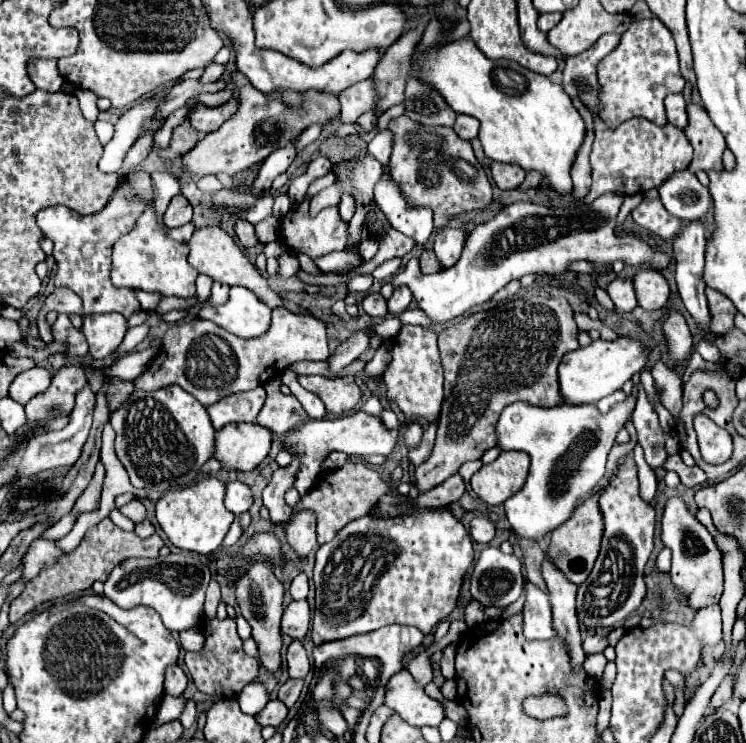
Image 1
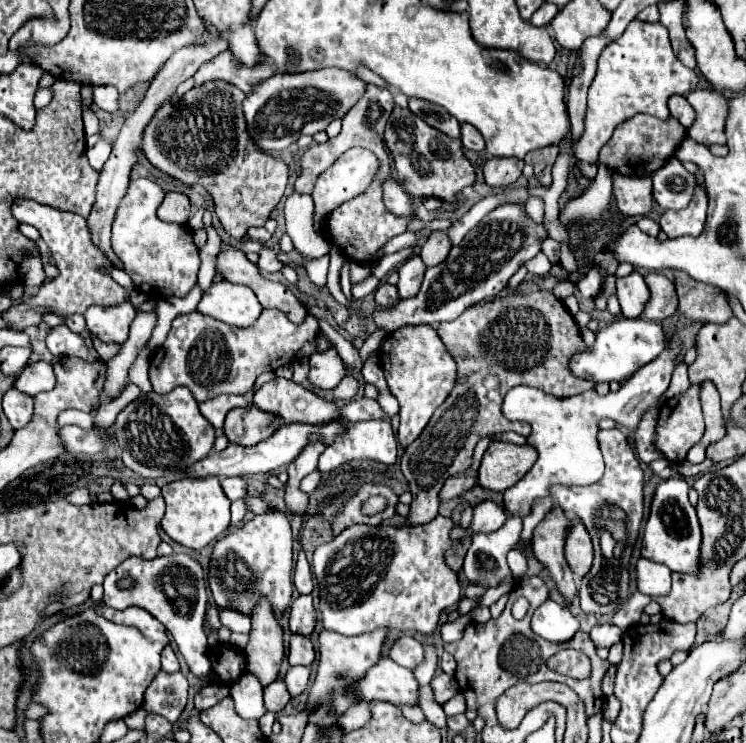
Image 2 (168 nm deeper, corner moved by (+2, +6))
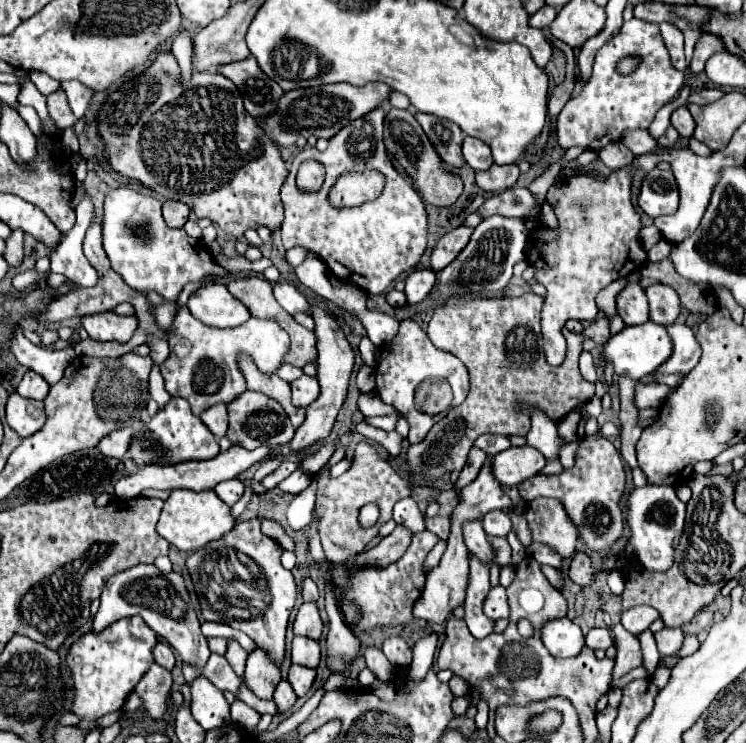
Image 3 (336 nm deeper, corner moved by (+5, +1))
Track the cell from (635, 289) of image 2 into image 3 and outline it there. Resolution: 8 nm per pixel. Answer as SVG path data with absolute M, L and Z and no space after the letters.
M639 272L631 274L631 280L629 280L627 288L617 296L617 310L619 310L619 316L623 318L623 322L627 326L643 324L643 322L649 320L647 296L645 296L645 290L635 280L637 276L639 276Z

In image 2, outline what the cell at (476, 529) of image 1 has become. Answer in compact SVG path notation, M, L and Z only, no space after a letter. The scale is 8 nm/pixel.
M482 501L474 507L474 517L472 523L462 529L462 535L476 535L476 533L492 533L496 529L500 529L506 521L506 511L496 505L494 501Z

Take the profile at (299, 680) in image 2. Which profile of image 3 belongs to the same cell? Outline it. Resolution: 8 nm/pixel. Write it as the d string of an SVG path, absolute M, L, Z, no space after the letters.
M293 664L293 666L289 668L289 682L291 682L291 686L293 686L293 690L295 690L295 694L297 694L299 698L309 692L309 688L311 688L313 682L315 682L315 676L317 676L315 668L297 666L297 664Z

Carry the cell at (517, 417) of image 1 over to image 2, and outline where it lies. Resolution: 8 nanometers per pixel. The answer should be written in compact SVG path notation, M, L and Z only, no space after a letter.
M672 343L664 353L660 353L650 365L638 369L618 391L610 391L606 397L600 397L596 389L588 389L574 397L554 397L542 393L534 387L514 387L508 391L502 403L502 413L510 421L524 421L532 427L526 441L538 451L538 459L534 467L522 477L514 487L506 489L504 507L510 515L524 519L532 511L532 503L544 497L552 497L550 489L554 485L590 485L596 483L604 473L604 459L598 443L598 423L604 418L612 419L618 425L630 429L630 437L634 439L638 423L646 411L658 407L662 393L670 385L670 375L674 369L674 359L680 351L678 343Z

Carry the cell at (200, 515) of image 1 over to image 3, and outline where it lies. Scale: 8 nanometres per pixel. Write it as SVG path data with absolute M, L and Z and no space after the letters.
M235 478L235 480L225 480L225 482L217 484L215 492L213 490L201 490L201 492L173 490L171 496L165 500L161 518L157 522L159 536L163 536L169 544L177 546L179 550L195 552L195 550L203 548L205 544L209 544L209 542L221 538L223 534L227 534L235 526L235 522L237 522L235 516L231 514L229 506L233 506L243 496L245 486L243 486L241 480Z

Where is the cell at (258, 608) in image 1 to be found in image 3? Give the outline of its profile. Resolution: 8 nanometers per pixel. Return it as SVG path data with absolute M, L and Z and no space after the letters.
M253 650L247 658L247 668L245 668L245 676L243 676L245 686L257 698L271 700L279 680L281 680L279 666L275 666L275 662L271 662L267 658L267 654L263 654L263 650Z

